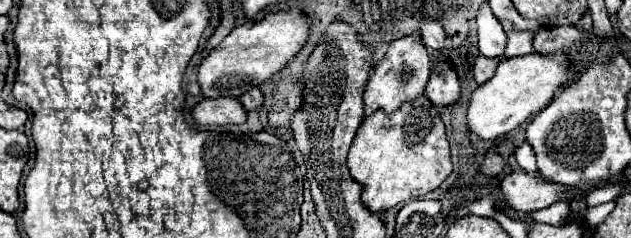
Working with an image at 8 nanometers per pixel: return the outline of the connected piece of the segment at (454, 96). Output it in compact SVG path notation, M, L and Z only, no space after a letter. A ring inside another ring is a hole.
M437 60L433 64L425 96L435 106L449 106L459 100L459 76L447 60Z

